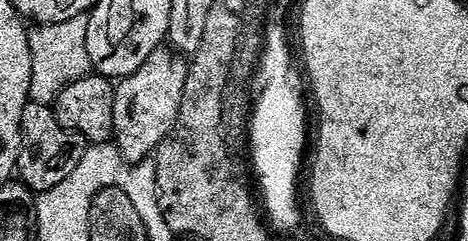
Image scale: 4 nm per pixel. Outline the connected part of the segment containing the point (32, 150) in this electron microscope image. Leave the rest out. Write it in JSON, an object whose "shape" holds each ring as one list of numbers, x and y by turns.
{"shape":[[28,100,21,116,21,142,17,152,16,176,21,184,32,189,34,194,47,191,55,187,55,183,67,179,71,171,75,171,75,163,83,159,86,144,83,135,59,123,50,106]]}

